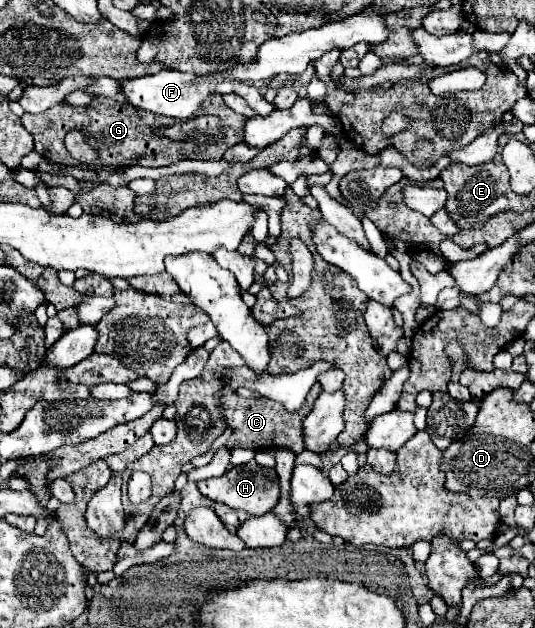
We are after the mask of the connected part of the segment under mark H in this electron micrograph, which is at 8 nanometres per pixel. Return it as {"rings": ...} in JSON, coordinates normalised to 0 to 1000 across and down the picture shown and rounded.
{"rings":[[[477,734],[436,744],[432,750],[424,750],[413,760],[394,760],[394,763],[372,766],[368,772],[372,772],[372,782],[383,791],[391,791],[394,798],[421,801],[432,811],[462,814],[465,820],[503,817],[514,807],[514,801],[521,798],[521,760],[514,756],[514,750],[507,744],[492,744],[492,740],[477,737]]]}

